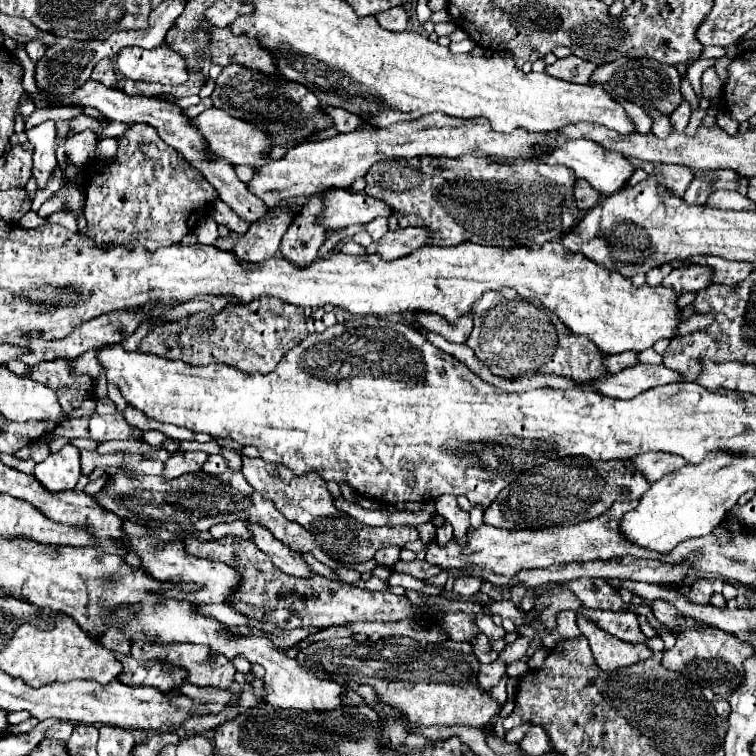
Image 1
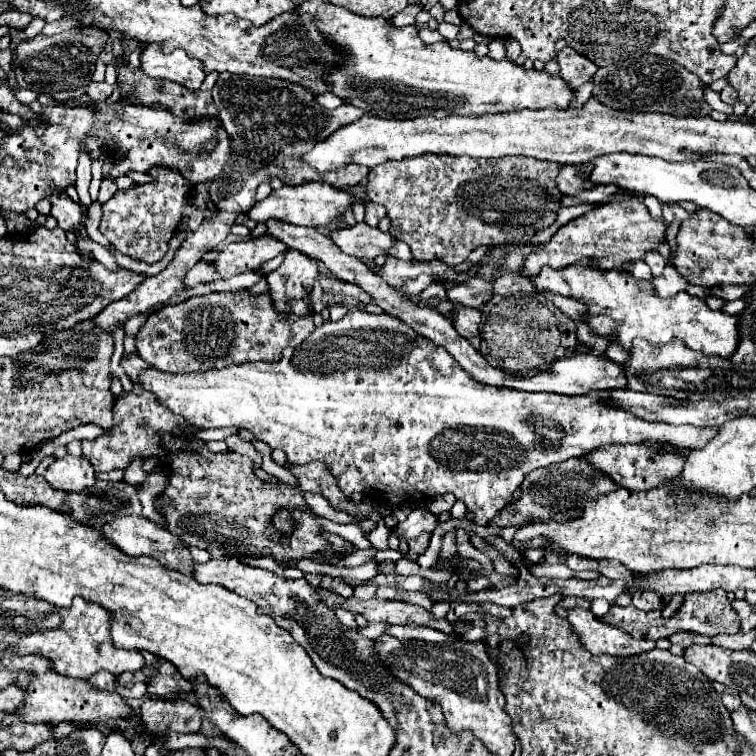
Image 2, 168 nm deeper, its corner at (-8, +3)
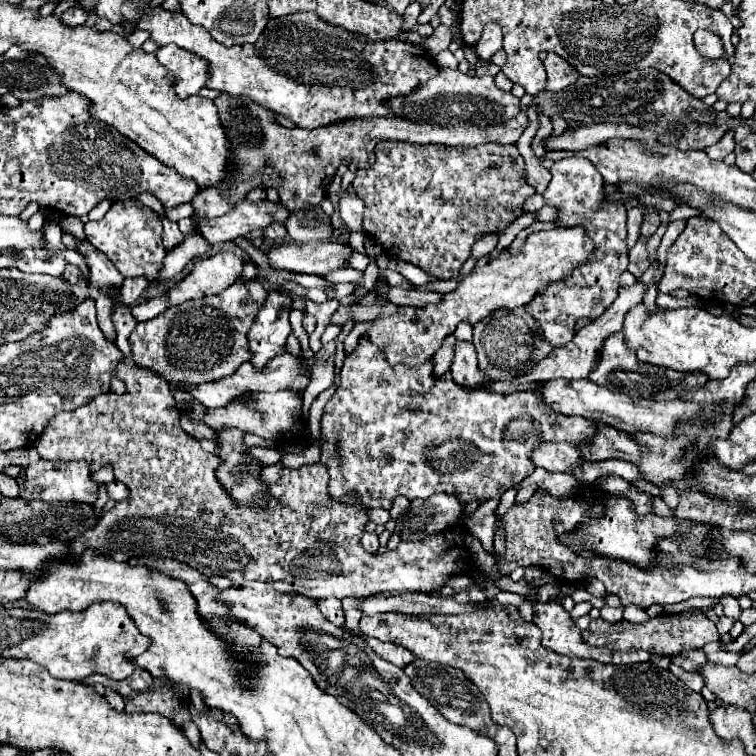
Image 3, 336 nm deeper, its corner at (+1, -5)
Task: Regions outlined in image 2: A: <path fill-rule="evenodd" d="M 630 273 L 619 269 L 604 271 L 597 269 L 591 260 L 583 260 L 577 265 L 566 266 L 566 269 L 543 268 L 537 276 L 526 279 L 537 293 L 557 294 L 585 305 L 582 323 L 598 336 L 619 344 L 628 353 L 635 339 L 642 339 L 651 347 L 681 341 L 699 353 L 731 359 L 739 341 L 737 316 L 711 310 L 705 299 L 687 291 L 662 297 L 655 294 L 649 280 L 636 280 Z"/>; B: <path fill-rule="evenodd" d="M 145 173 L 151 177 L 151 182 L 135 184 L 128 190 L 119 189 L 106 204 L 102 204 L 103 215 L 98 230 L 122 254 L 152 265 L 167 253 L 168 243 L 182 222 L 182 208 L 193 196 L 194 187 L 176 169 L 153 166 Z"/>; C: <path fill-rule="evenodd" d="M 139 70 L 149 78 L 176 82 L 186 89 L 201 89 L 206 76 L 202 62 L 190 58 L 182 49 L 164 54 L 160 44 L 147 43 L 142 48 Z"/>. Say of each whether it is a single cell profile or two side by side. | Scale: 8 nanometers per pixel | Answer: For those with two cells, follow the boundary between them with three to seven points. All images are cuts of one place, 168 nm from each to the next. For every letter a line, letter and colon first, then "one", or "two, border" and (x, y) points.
A: one
B: one
C: one

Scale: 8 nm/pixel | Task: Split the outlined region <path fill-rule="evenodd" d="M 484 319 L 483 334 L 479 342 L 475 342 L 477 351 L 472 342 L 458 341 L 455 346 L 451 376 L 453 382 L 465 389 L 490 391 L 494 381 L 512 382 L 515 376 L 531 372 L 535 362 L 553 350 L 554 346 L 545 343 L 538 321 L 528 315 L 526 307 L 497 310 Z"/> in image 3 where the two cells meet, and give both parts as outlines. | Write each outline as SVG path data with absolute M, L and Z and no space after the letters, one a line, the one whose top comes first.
M526 307L497 310L484 319L485 328L475 346L477 346L478 370L481 370L486 378L512 382L515 376L531 372L535 362L542 360L553 350L554 346L545 343L538 321L528 315Z
M458 341L455 346L455 354L450 368L453 382L470 390L492 389L493 379L485 377L478 370L478 354L472 342Z

